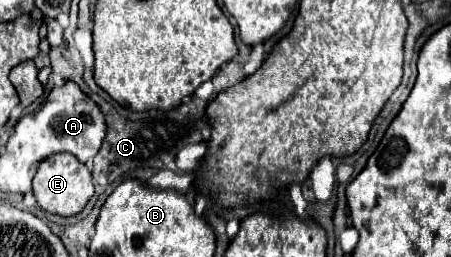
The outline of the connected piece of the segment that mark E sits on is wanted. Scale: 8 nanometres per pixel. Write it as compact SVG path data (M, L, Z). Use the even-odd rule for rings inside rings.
M71 153L49 155L45 161L41 161L41 165L33 177L33 193L43 211L55 213L61 217L77 215L93 195L91 171L81 161L77 161L77 157L73 157Z

